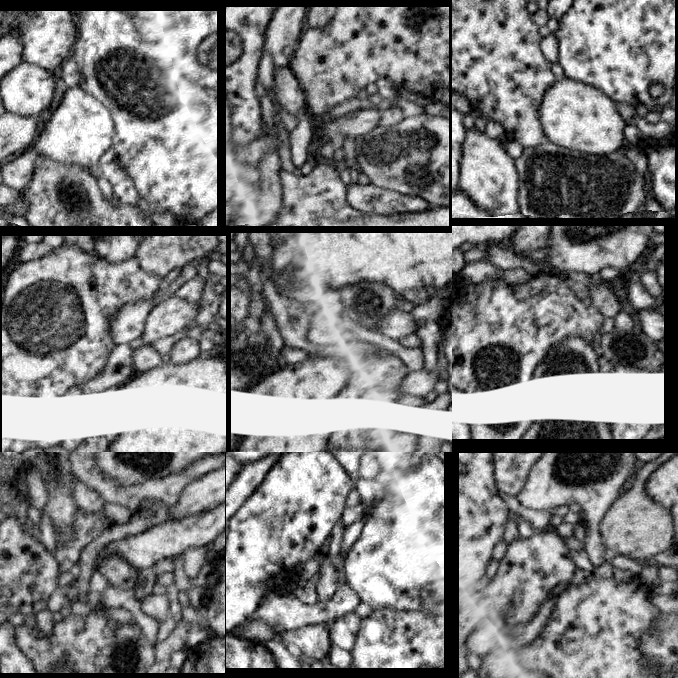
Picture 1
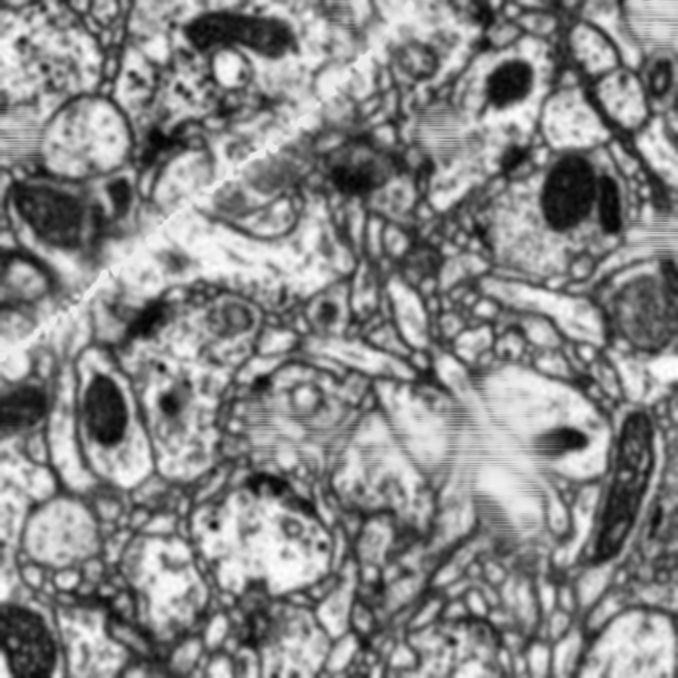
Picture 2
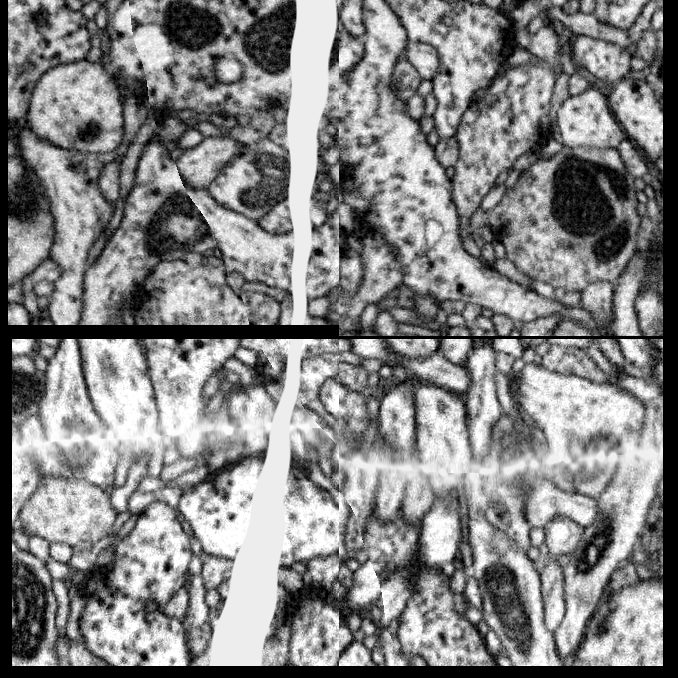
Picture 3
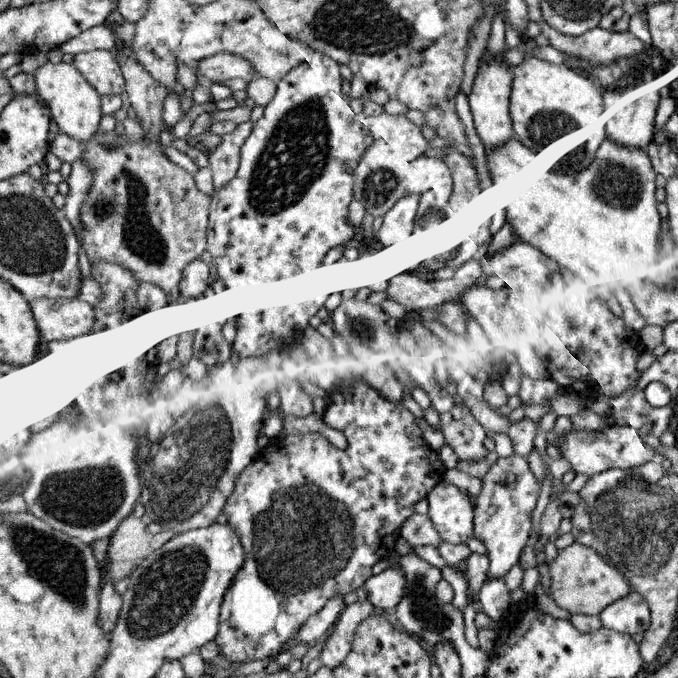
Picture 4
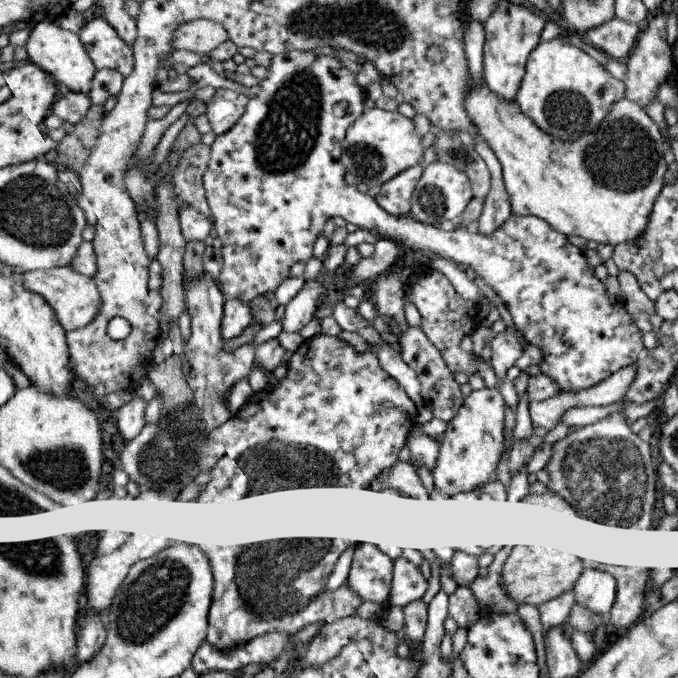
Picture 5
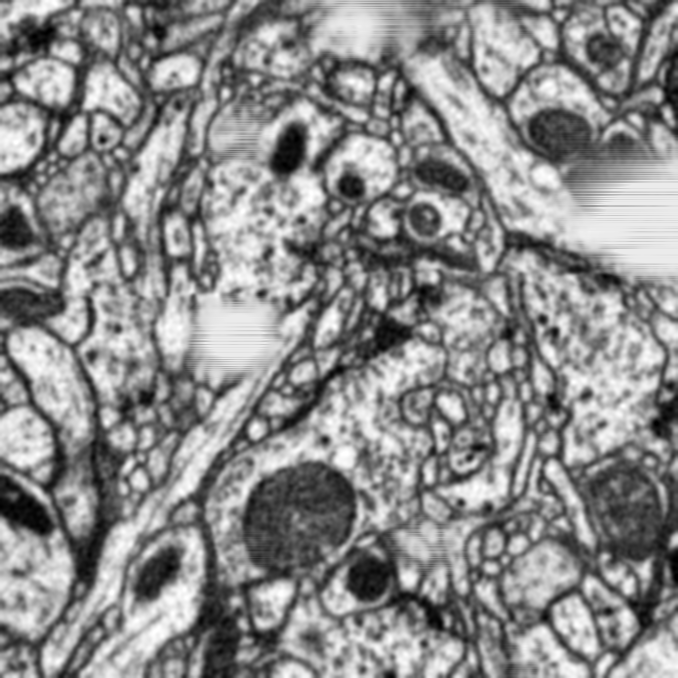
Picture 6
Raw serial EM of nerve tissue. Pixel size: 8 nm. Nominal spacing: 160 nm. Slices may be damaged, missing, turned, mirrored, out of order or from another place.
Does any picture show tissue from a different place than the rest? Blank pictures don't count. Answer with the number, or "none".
none

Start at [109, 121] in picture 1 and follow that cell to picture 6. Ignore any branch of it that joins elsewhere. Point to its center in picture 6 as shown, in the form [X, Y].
[51, 83]

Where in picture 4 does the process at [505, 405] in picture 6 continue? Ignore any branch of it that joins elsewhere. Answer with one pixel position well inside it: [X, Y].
[511, 492]

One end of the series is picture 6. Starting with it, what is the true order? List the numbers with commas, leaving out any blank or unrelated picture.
6, 5, 4, 3, 2, 1

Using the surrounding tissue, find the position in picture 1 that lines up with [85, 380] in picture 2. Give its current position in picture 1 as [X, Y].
[585, 334]

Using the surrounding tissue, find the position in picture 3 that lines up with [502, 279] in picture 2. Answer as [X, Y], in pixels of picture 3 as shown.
[521, 285]

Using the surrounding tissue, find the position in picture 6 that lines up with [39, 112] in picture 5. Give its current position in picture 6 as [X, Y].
[33, 147]

